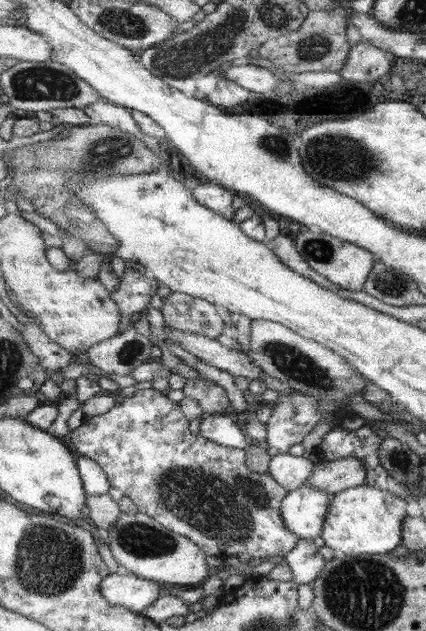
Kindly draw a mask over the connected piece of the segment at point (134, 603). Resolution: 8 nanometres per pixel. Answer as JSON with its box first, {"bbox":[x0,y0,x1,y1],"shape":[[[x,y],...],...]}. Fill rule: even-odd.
{"bbox":[102,573,160,613],"shape":[[[111,573],[102,582],[103,596],[111,603],[125,606],[135,613],[147,610],[160,596],[159,582],[133,574]]]}

